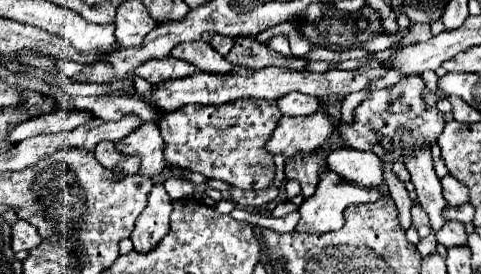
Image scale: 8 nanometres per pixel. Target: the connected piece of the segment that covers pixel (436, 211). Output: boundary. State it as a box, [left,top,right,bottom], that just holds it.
[404,147,446,231]

